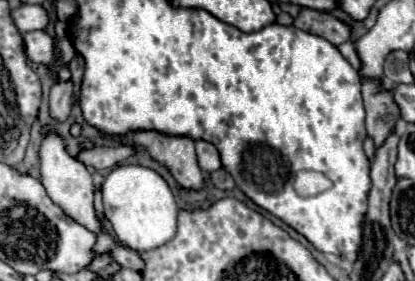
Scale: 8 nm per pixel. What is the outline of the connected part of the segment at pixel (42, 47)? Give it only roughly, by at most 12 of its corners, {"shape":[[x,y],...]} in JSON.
{"shape":[[45,30],[23,34],[31,62],[53,60],[53,36]]}

